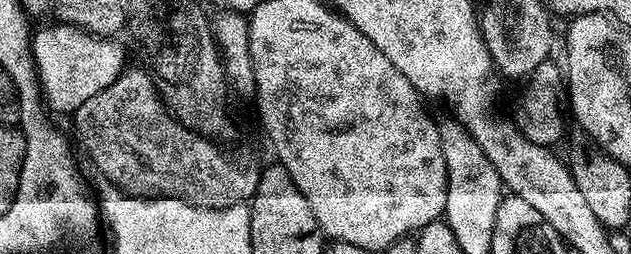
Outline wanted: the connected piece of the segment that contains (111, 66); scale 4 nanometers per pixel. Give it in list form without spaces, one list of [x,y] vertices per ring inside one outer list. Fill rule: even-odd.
[[[57,23],[54,29],[41,29],[38,33],[36,30],[32,34],[33,68],[37,71],[44,104],[54,114],[73,114],[87,99],[91,99],[91,95],[103,91],[122,73],[127,65],[125,53],[115,42],[68,23]]]

